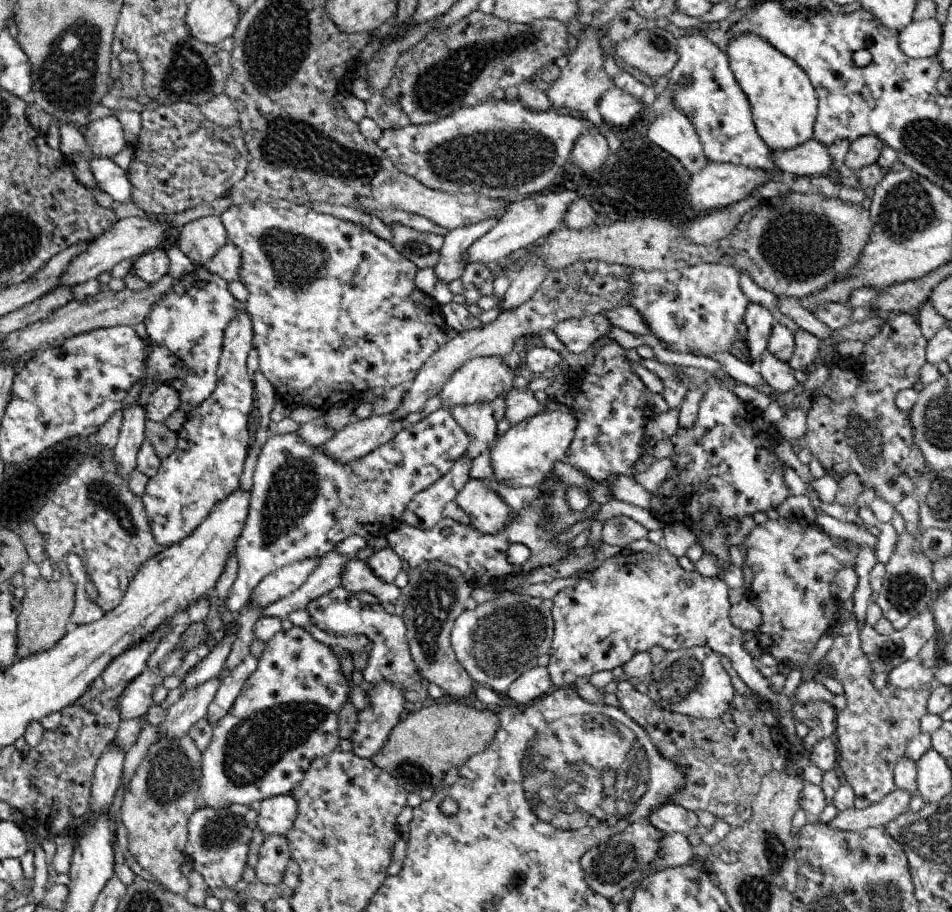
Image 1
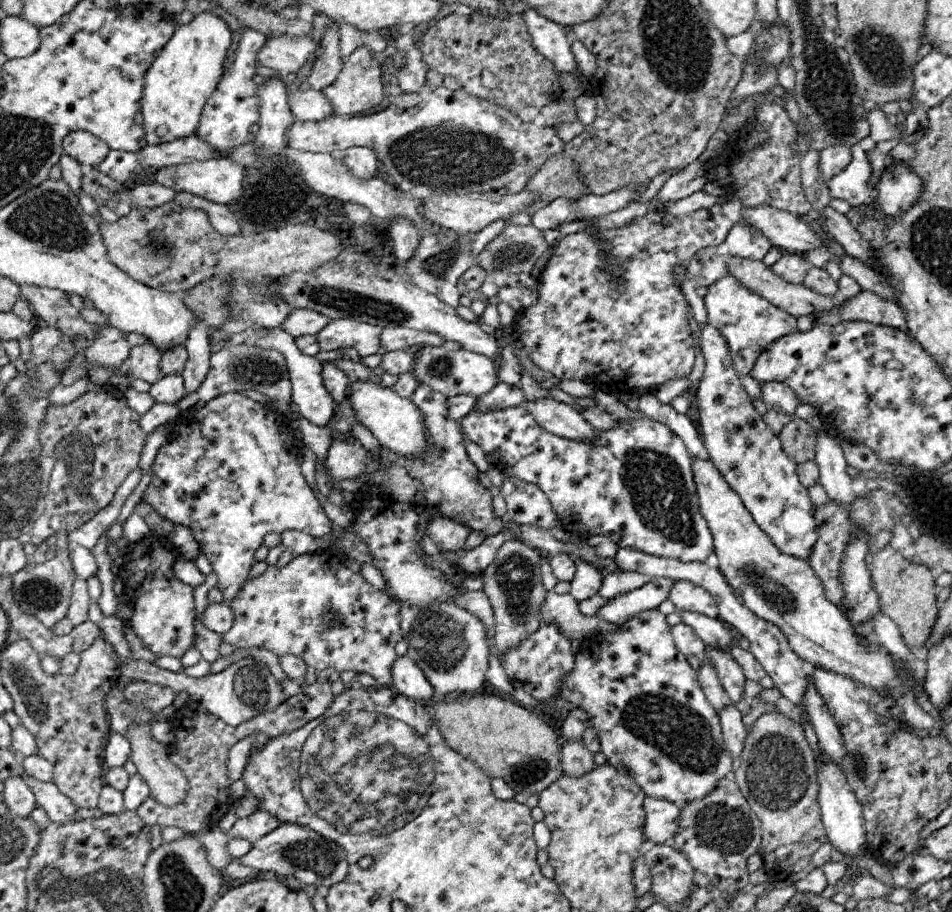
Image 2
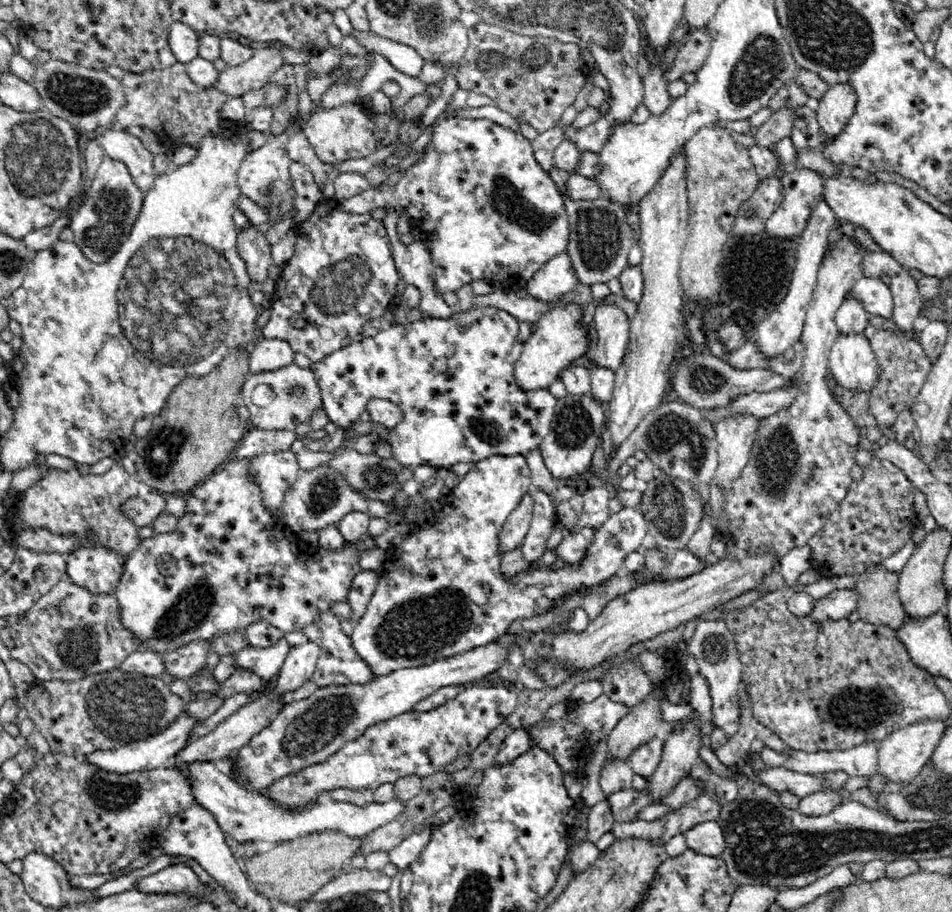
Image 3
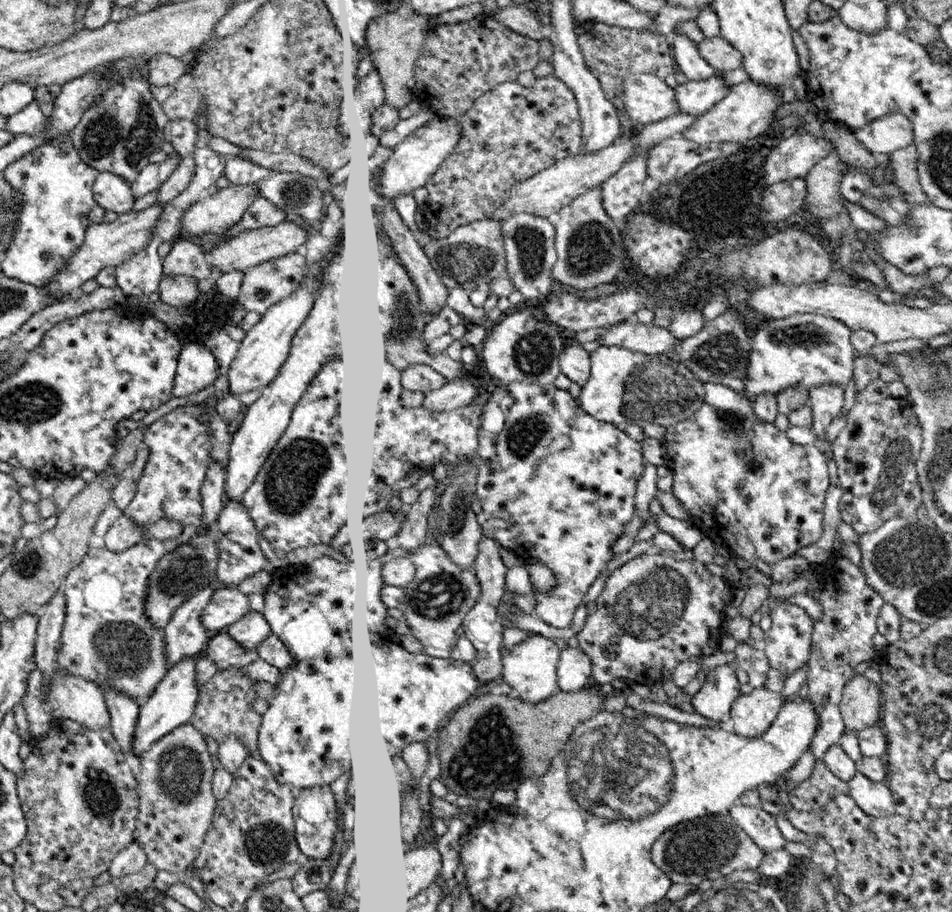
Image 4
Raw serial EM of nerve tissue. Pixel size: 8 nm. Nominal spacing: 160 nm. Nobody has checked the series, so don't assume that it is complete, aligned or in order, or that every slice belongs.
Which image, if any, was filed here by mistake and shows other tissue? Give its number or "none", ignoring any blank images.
none

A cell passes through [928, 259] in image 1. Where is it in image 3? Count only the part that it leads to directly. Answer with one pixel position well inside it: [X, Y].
[748, 61]

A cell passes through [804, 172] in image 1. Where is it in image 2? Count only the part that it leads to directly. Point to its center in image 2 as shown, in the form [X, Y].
[185, 151]

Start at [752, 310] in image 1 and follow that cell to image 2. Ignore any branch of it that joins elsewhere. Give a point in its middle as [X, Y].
[198, 367]

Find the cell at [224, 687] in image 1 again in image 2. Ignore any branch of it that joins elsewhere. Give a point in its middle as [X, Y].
[732, 722]

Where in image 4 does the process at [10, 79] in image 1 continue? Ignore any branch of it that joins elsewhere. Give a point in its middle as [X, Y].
[11, 98]

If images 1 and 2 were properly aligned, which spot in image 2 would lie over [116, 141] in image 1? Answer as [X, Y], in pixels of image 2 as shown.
[835, 141]

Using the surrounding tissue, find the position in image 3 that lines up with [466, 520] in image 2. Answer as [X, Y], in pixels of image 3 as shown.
[414, 438]

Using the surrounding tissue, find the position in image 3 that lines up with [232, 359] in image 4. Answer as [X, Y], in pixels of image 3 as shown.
[545, 693]

